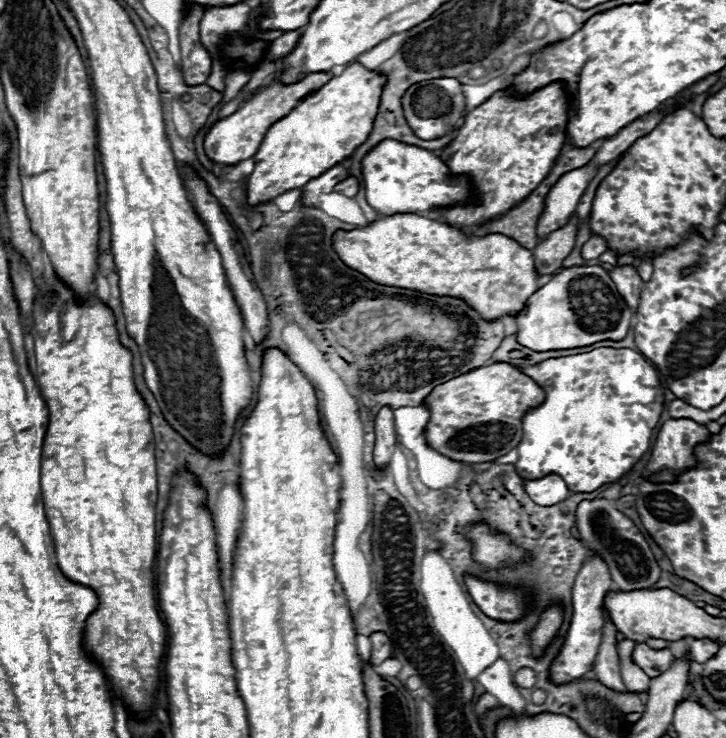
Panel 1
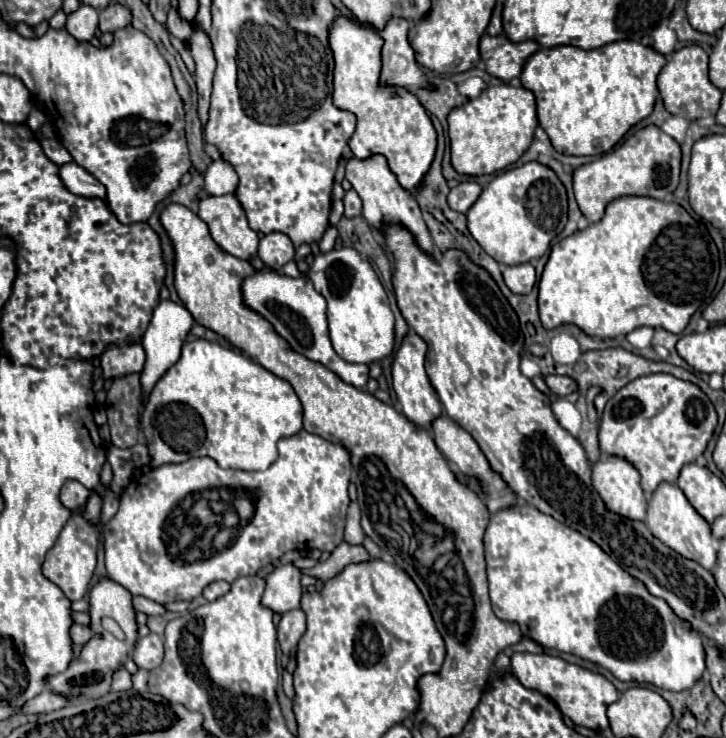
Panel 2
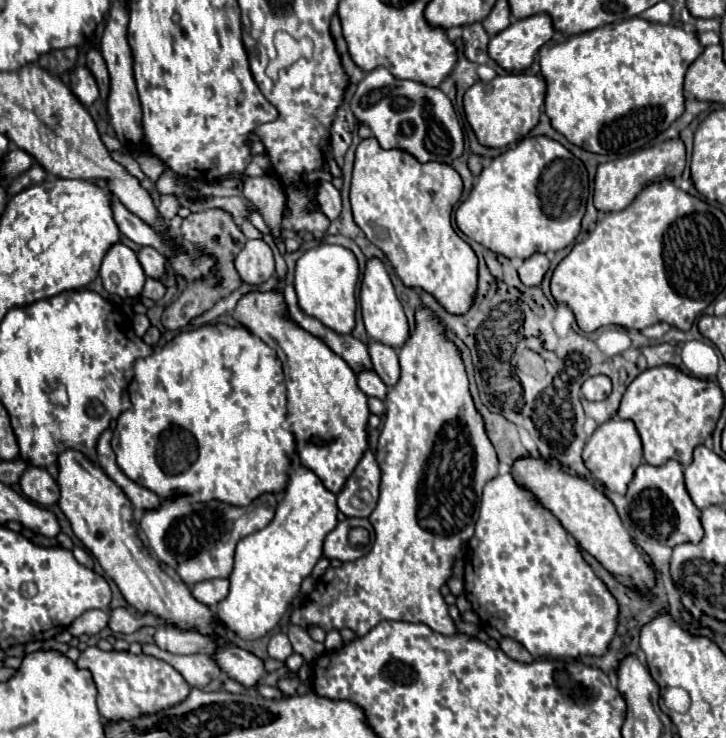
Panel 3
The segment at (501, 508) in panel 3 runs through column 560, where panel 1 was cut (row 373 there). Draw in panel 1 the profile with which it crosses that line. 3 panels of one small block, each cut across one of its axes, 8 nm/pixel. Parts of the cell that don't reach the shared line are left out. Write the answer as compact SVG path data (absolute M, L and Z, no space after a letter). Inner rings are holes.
M596 348L586 354L550 358L530 368L522 368L546 392L544 404L530 410L522 420L522 442L518 444L516 472L526 480L558 474L572 492L594 492L604 484L616 482L650 448L652 430L664 412L664 388L658 370L630 348Z

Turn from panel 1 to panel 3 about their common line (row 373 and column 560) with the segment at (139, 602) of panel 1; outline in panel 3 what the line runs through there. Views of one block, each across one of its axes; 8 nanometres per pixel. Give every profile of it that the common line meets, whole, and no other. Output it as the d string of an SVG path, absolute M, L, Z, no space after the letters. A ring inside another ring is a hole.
M634 16L634 18L628 18L628 20L622 20L620 24L616 24L614 28L610 24L606 26L600 26L600 28L594 28L590 32L584 32L584 34L574 34L574 36L558 36L558 38L552 38L548 44L544 44L540 48L540 70L542 70L542 76L546 80L546 114L552 122L552 126L566 136L568 142L588 150L588 152L594 152L594 154L604 154L604 156L626 156L626 154L632 154L640 148L646 148L652 144L652 140L662 134L674 120L678 120L684 112L684 74L688 70L688 66L700 56L700 52L704 52L704 46L700 44L698 40L698 34L696 32L686 32L680 24L658 24L658 22L650 22L650 20L644 20L640 16Z

